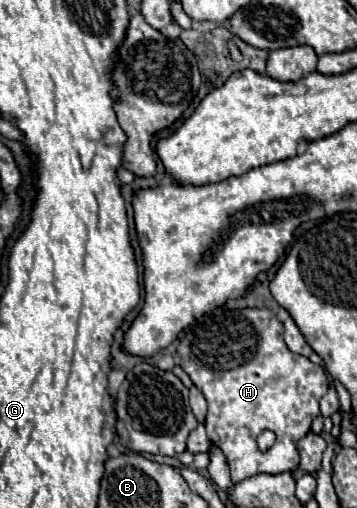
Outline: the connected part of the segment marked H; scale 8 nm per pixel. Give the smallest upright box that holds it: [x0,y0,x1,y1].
[177,308,329,482]

